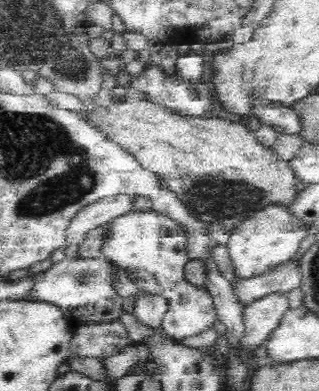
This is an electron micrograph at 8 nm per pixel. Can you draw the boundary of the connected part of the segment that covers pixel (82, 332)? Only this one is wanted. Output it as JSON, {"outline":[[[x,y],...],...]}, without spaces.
{"outline":[[[119,321],[82,326],[75,330],[71,352],[76,357],[105,359],[129,345],[124,325]]]}

